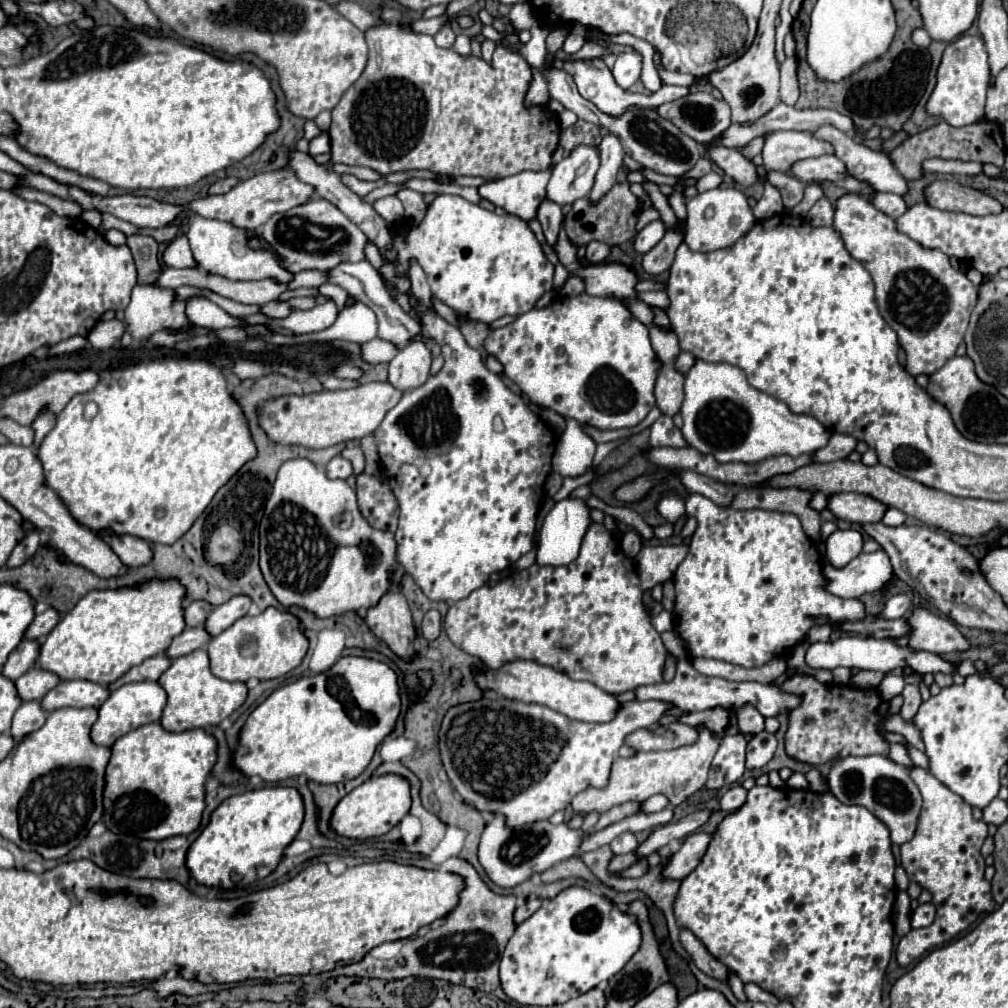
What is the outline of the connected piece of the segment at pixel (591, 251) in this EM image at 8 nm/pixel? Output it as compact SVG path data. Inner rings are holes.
M590 242L586 246L586 260L592 262L592 264L600 264L606 260L606 256L610 254L610 246L604 244L604 242Z

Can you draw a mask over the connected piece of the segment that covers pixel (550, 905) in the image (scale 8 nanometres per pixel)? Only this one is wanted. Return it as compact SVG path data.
M570 886L516 926L500 962L504 992L524 1006L564 1004L600 982L608 982L638 952L642 932L634 914L616 908L606 896Z

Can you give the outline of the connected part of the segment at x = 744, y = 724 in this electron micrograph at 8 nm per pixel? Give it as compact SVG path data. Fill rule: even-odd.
M746 704L746 706L738 708L736 716L738 716L738 728L742 734L746 734L746 732L756 734L756 732L764 730L764 718L760 716L760 712L754 706Z

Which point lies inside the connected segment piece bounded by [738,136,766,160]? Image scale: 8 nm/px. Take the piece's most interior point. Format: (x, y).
(750, 150)

